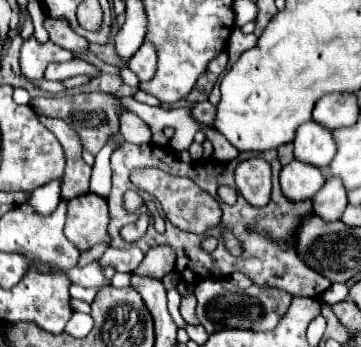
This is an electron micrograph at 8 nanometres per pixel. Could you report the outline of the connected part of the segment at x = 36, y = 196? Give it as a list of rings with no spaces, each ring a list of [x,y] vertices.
[[[51,181],[51,183],[47,183],[47,185],[43,185],[43,187],[39,187],[39,189],[35,189],[33,193],[31,193],[31,199],[29,199],[29,205],[35,209],[35,211],[43,211],[43,213],[49,213],[49,211],[53,211],[55,207],[57,207],[57,203],[59,203],[59,199],[61,199],[61,189],[57,189],[57,185],[59,185],[61,181]]]

